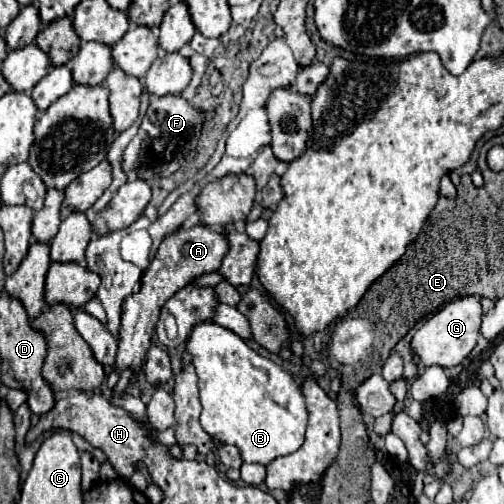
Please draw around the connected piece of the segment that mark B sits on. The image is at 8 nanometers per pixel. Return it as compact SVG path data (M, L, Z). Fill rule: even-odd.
M203 321L193 327L191 337L187 341L187 353L191 355L191 361L199 375L199 391L203 405L201 427L217 443L237 445L241 449L241 457L245 463L261 463L261 465L267 465L275 457L289 455L303 445L307 427L305 397L295 379L289 373L285 373L279 365L275 365L271 359L261 357L259 353L249 349L237 333L213 321Z

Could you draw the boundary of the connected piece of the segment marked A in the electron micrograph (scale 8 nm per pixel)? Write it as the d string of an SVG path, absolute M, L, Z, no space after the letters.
M193 225L191 229L177 229L175 233L167 235L143 273L141 287L123 301L123 315L121 315L121 329L119 329L119 351L117 351L117 367L133 367L135 371L141 369L145 353L151 345L151 337L155 333L155 323L159 319L159 311L167 299L171 299L179 289L189 285L193 279L201 277L203 273L213 273L219 269L229 245L221 233L211 231L205 225Z

